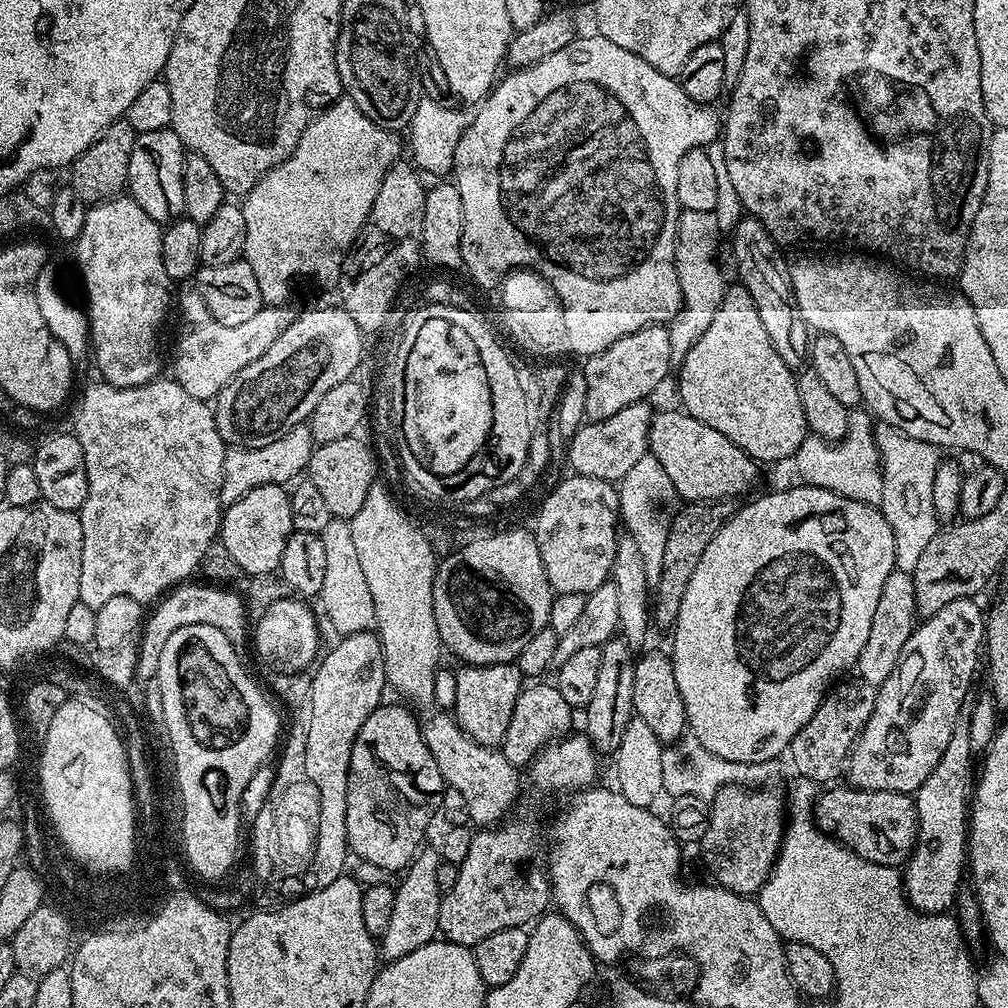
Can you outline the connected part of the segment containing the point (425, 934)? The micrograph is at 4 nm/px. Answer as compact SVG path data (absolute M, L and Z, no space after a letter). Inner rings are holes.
M439 847L427 848L413 856L411 864L395 885L394 911L390 923L386 926L386 934L378 940L378 952L385 961L391 962L398 958L406 958L406 954L414 954L414 950L437 939L440 931L438 910L442 893L438 886L438 866L442 861Z

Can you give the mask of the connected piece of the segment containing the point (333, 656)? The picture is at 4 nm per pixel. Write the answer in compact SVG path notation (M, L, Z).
M375 631L355 632L337 641L332 652L323 653L322 659L311 673L315 711L308 747L308 772L324 793L324 808L313 860L302 876L305 884L303 887L309 892L322 890L330 886L330 882L345 875L347 868L344 867L348 864L348 856L350 857L346 834L346 790L350 754L354 738L358 738L358 730L362 730L362 722L366 722L366 718L370 718L370 714L385 699L384 651Z

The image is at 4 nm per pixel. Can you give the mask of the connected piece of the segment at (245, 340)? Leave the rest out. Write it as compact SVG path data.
M189 290L181 296L179 293L178 308L179 304L188 329L181 334L180 341L176 344L174 379L182 386L182 390L186 390L186 394L205 402L215 398L236 375L250 366L250 362L262 358L262 354L270 350L274 338L278 338L278 334L282 334L282 330L286 330L286 326L290 326L294 319L294 312L288 306L265 306L258 310L258 314L254 314L254 318L241 322L239 326L204 328L206 313L199 292Z

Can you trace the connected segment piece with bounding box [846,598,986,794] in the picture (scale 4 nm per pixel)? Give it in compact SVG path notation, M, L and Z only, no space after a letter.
M972 598L950 602L950 606L942 606L938 614L927 617L912 629L912 637L906 642L896 669L884 684L879 685L870 718L864 724L846 765L847 783L851 787L859 788L862 792L886 790L912 794L918 786L922 786L922 782L926 782L930 770L938 766L938 758L942 758L950 742L950 734L954 734L954 726L962 715L963 708L960 707L964 699L965 704L969 699L968 687L972 684L972 675L978 672L982 660L986 612L976 603Z

